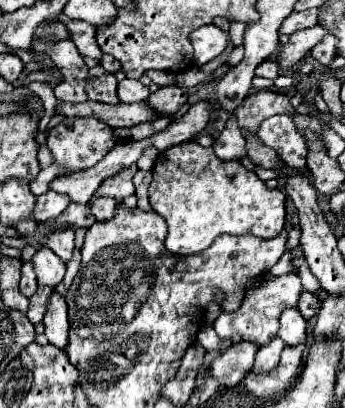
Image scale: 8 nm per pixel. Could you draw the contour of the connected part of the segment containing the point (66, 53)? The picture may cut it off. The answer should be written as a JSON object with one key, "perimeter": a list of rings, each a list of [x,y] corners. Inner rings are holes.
{"perimeter":[[[35,40],[33,50],[47,52],[51,62],[59,68],[63,82],[55,88],[55,96],[59,102],[85,102],[85,80],[87,80],[87,64],[83,56],[77,52],[73,40]]]}

